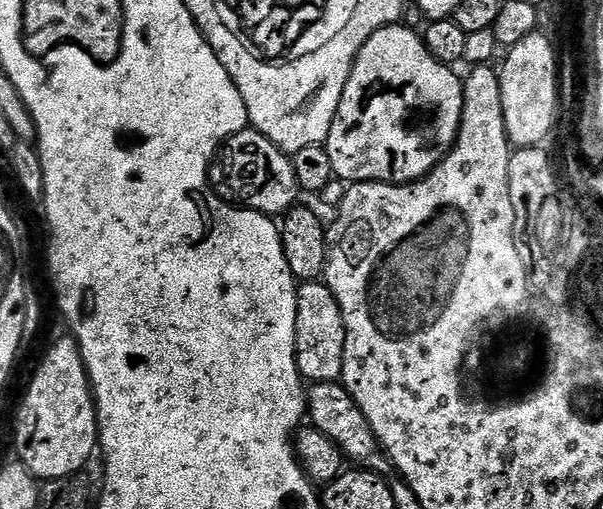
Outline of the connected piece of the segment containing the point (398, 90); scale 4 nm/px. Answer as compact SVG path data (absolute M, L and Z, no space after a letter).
M400 23L379 30L367 38L353 63L351 78L343 90L335 122L323 147L331 158L336 179L367 184L409 184L421 180L446 156L457 141L463 114L463 80L448 64L439 62L427 50L424 39Z

